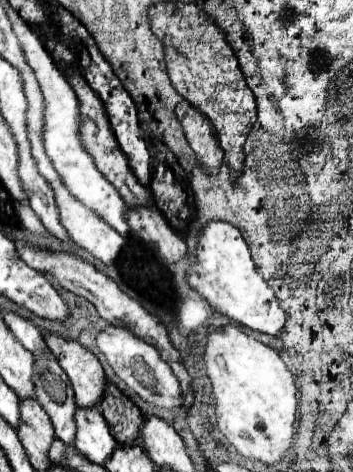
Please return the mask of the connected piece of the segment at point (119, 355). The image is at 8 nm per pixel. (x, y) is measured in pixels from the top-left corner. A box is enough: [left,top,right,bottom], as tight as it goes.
[95,324,181,410]

